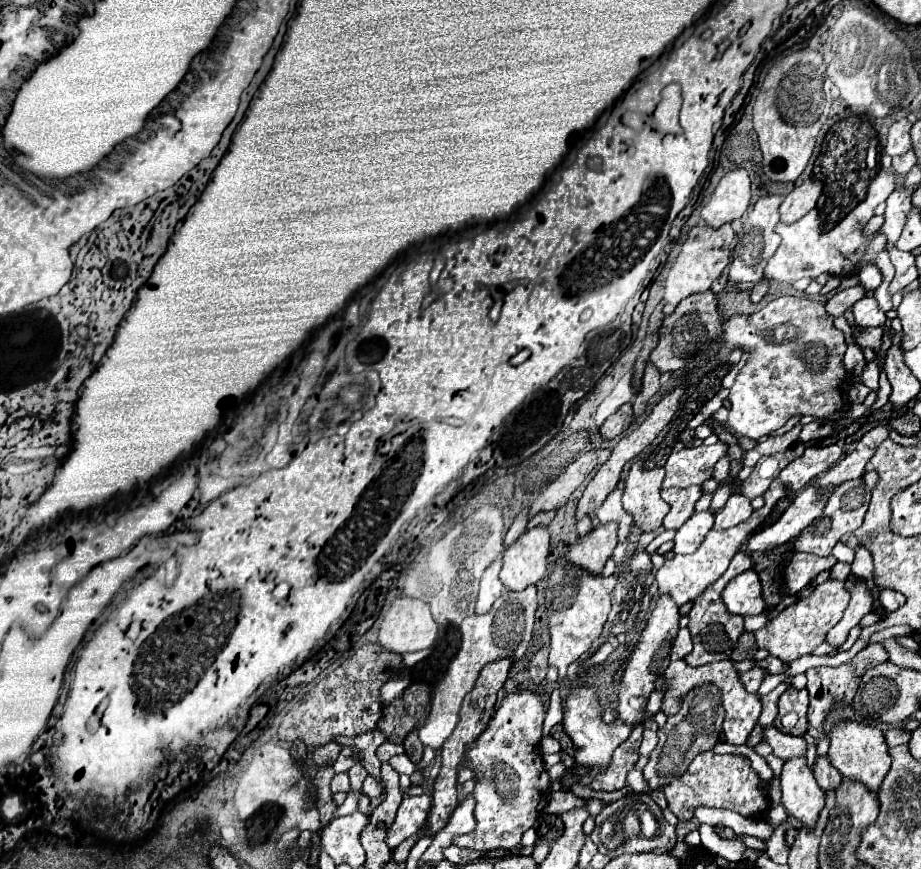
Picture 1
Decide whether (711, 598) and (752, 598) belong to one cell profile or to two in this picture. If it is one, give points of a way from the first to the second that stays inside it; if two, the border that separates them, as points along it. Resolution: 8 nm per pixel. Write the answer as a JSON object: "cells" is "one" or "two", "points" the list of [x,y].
{"cells":"two","points":[[743,617],[731,614],[727,610],[723,602],[722,593],[733,578],[746,572],[748,569],[753,569]]}

